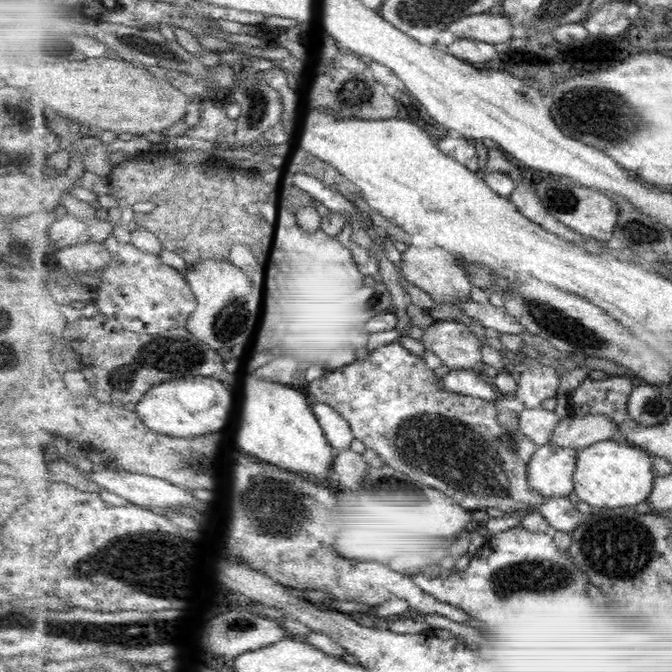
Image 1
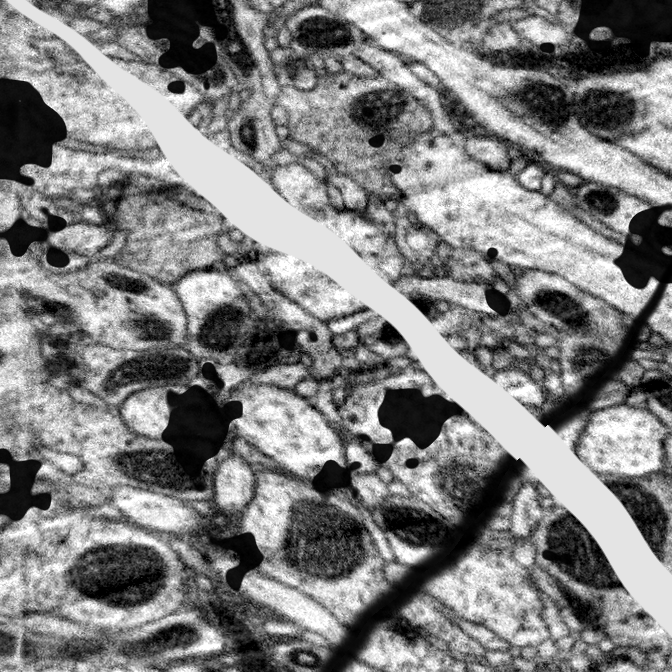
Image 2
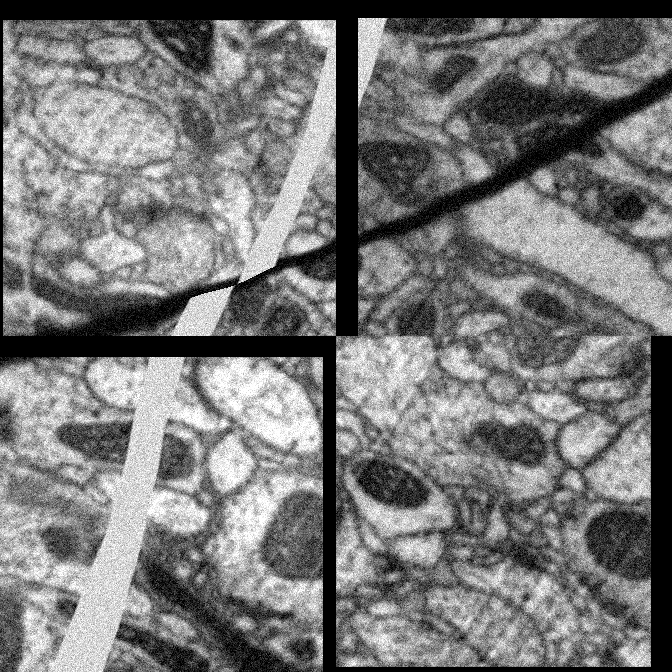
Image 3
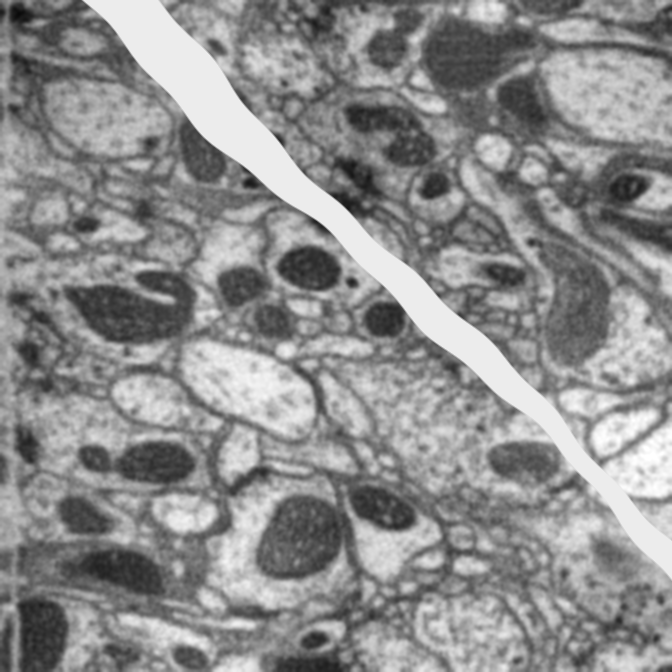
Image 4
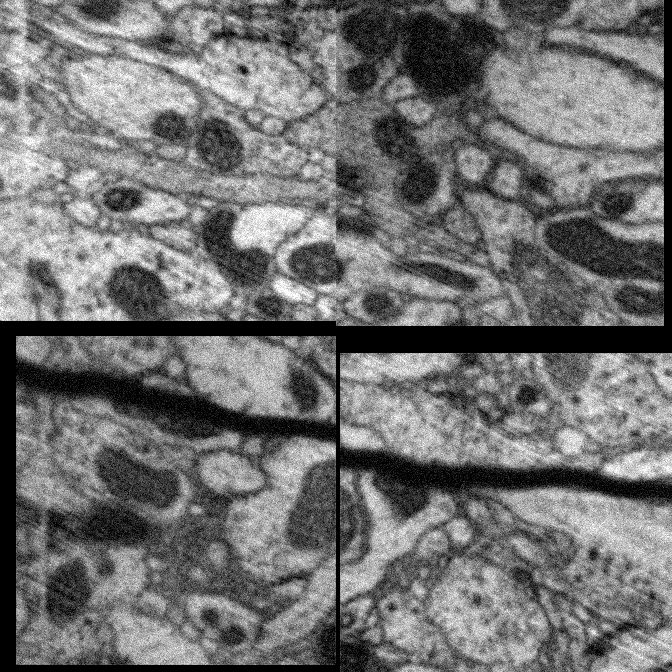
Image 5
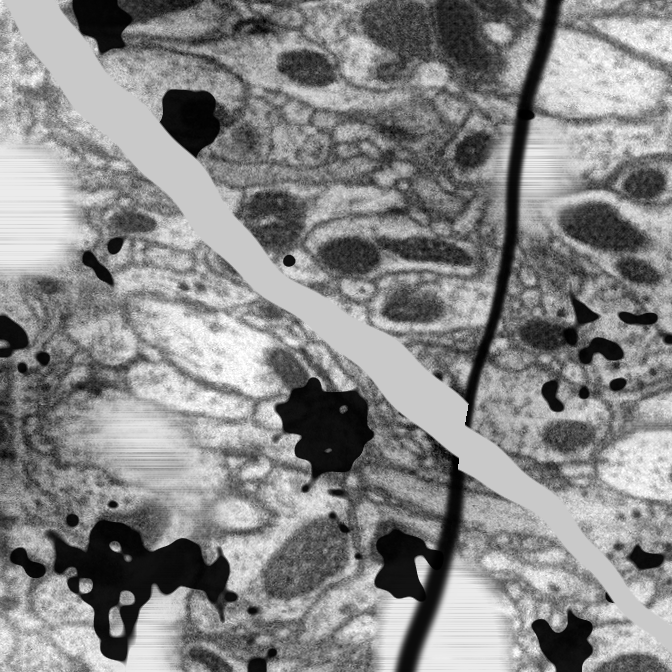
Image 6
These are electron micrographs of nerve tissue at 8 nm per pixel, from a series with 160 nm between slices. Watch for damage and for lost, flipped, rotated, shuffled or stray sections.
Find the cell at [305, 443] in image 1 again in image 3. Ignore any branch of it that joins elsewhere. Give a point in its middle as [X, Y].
[259, 396]

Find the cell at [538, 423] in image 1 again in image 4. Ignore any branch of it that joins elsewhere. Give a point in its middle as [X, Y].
[580, 401]

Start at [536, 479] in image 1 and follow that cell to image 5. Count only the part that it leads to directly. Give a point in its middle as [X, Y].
[627, 470]

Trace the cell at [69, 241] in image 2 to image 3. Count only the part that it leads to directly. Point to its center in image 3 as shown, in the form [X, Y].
[111, 251]

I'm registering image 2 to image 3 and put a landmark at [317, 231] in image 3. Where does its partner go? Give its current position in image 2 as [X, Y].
[322, 187]

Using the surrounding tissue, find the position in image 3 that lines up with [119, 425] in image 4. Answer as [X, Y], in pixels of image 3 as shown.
[94, 401]

